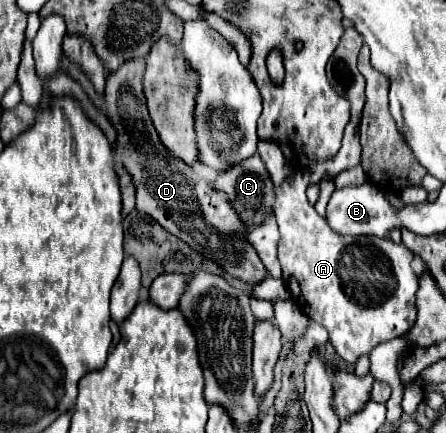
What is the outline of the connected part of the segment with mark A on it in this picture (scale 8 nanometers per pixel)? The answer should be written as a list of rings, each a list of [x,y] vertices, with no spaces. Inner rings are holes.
[[[346,126],[344,140],[340,152],[330,162],[316,162],[308,170],[298,170],[292,182],[282,182],[276,188],[276,202],[274,214],[280,226],[280,240],[278,240],[278,260],[282,266],[282,278],[290,288],[294,300],[298,300],[300,308],[310,314],[310,318],[318,324],[324,324],[330,334],[330,344],[334,350],[348,362],[356,362],[360,354],[370,354],[380,342],[392,340],[408,332],[416,320],[416,290],[418,290],[418,276],[412,270],[414,254],[404,246],[396,244],[390,238],[378,240],[378,236],[340,236],[326,226],[326,220],[312,208],[306,198],[308,184],[318,184],[324,172],[340,174],[346,168],[360,164],[360,142],[358,142],[358,126]]]

